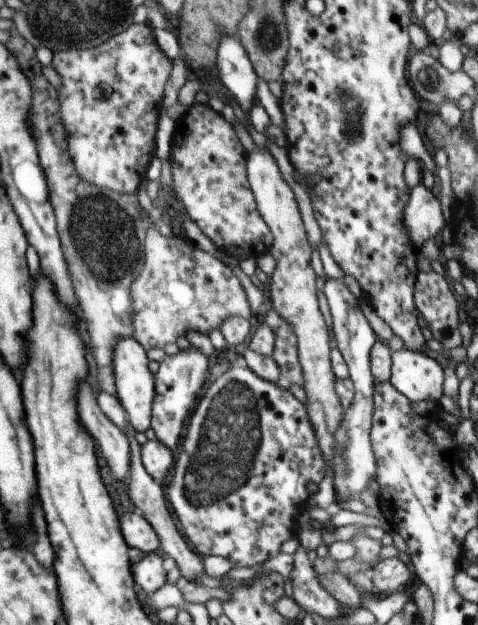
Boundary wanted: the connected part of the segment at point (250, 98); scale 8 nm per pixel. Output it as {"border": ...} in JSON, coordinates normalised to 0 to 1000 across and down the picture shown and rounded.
{"border":[[[471,59],[458,75],[452,109],[456,125],[494,158],[510,179],[523,181],[538,158],[544,123],[538,120],[515,78],[487,59]]]}

